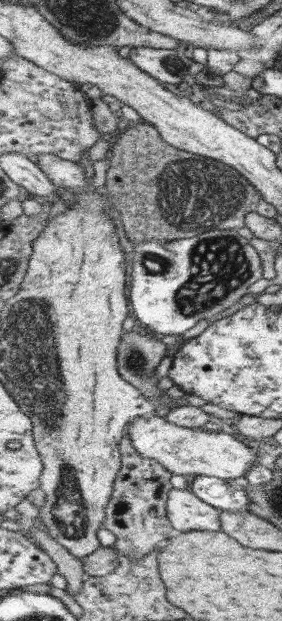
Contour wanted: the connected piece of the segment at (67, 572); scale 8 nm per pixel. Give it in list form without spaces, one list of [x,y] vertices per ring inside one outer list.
[[[33,528],[33,539],[41,549],[57,563],[58,573],[66,580],[66,587],[72,597],[79,596],[83,583],[90,576],[83,569],[83,563],[62,543],[57,542],[49,530]]]

